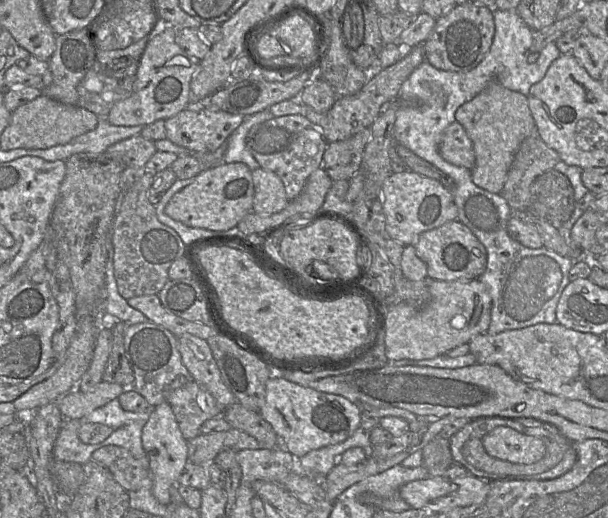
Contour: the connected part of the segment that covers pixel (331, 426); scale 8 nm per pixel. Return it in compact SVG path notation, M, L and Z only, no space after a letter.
M275 373L266 382L265 403L259 413L280 439L280 446L296 459L312 450L345 441L362 422L359 409L347 398L303 387Z

